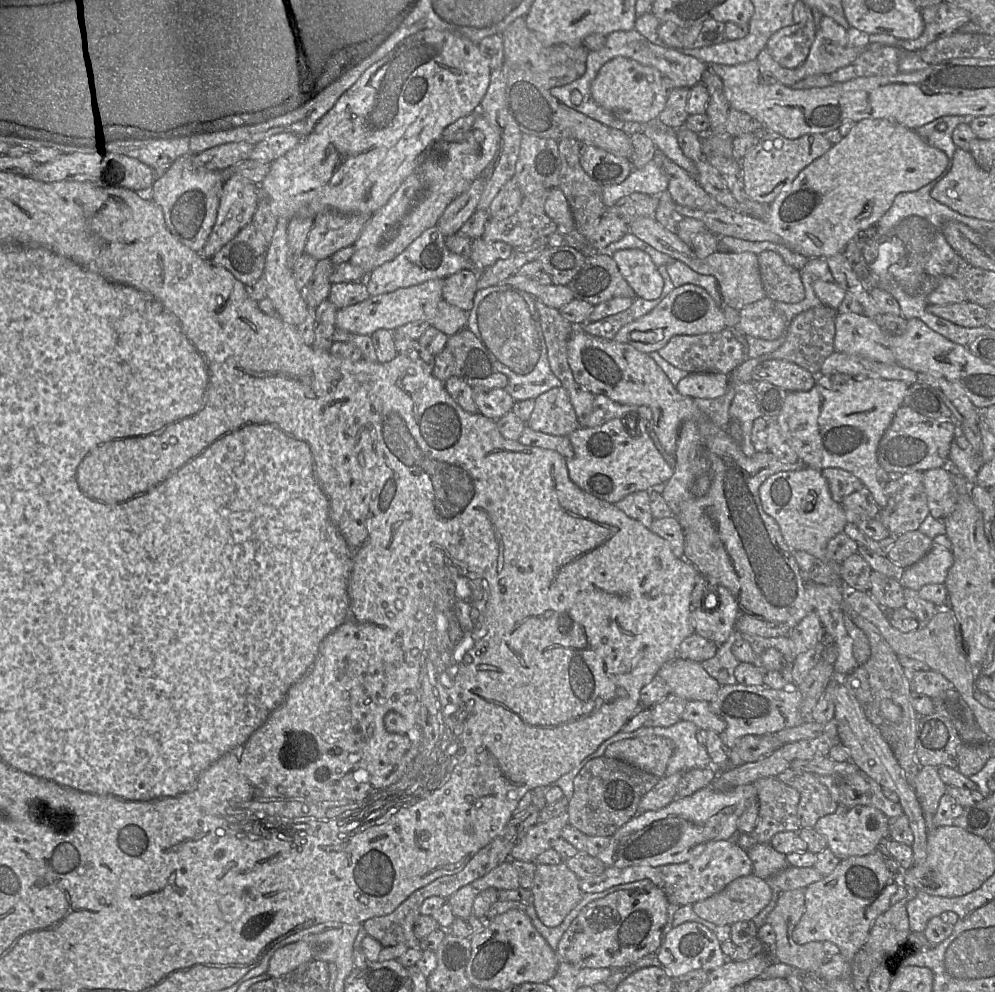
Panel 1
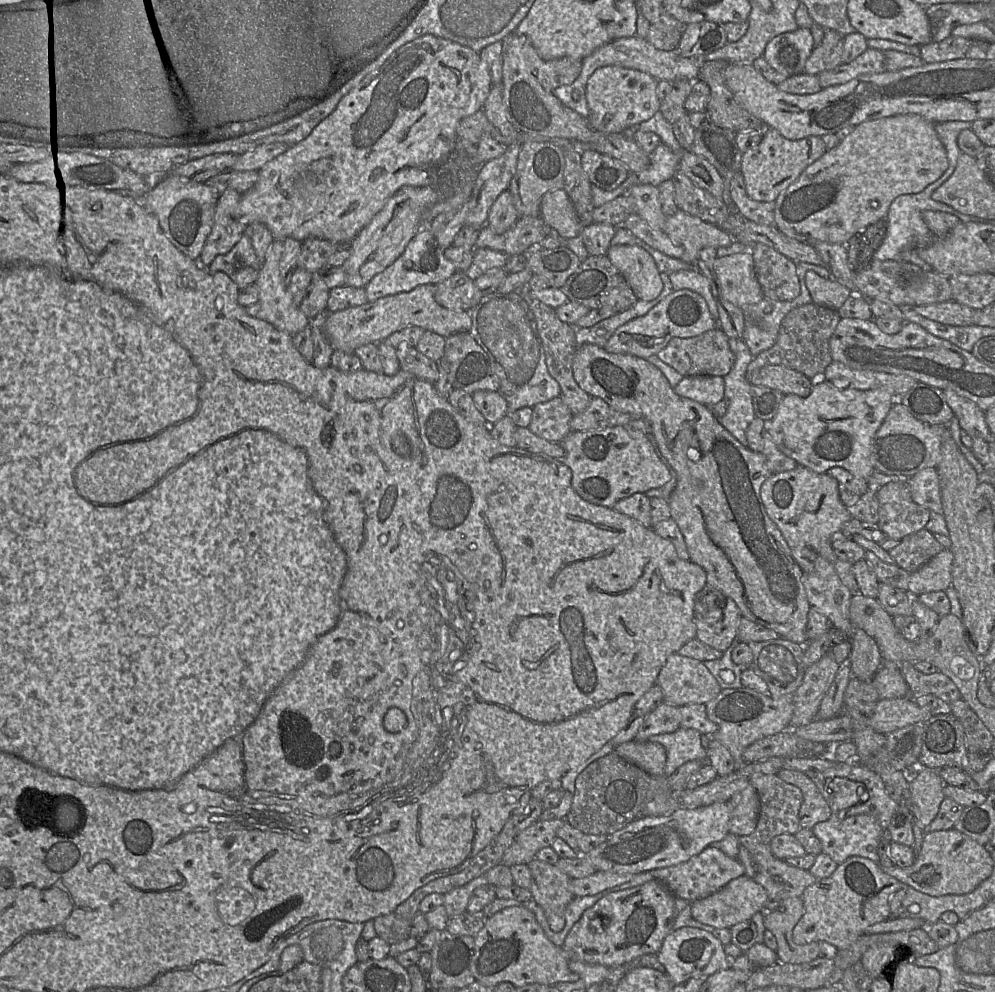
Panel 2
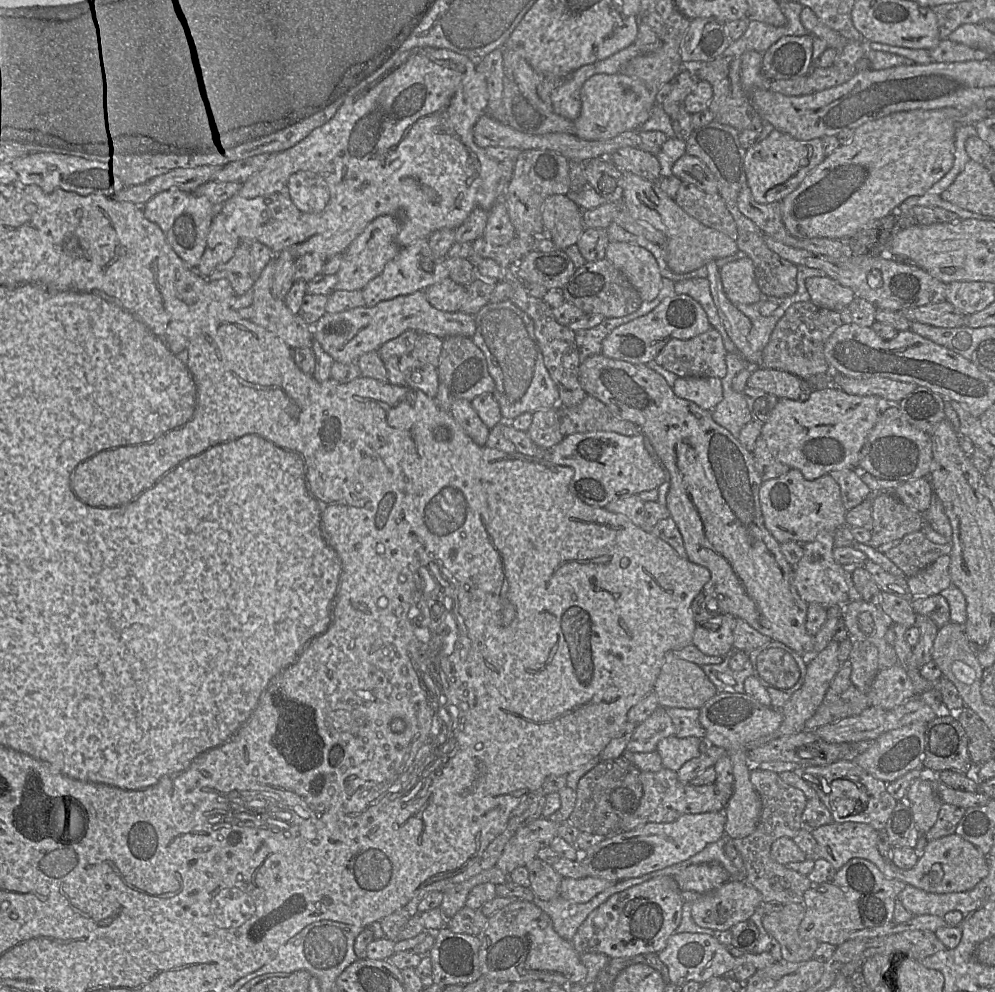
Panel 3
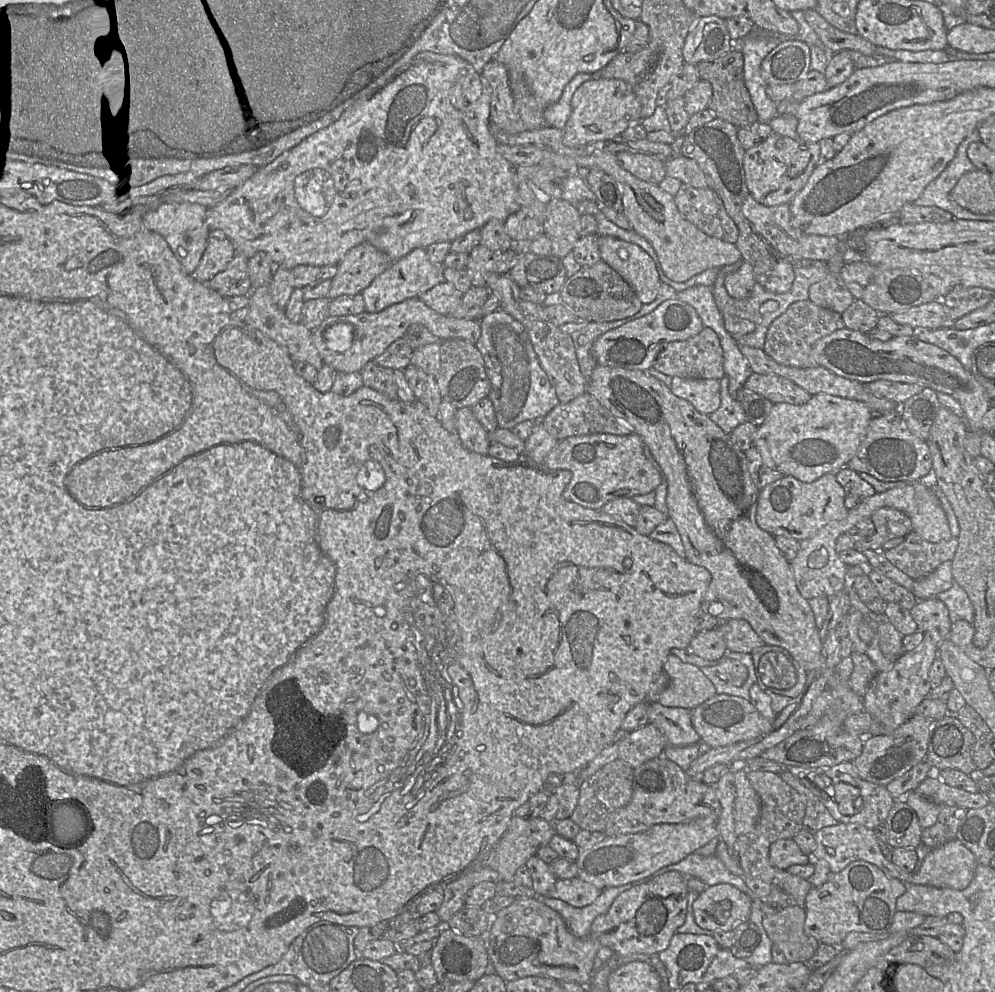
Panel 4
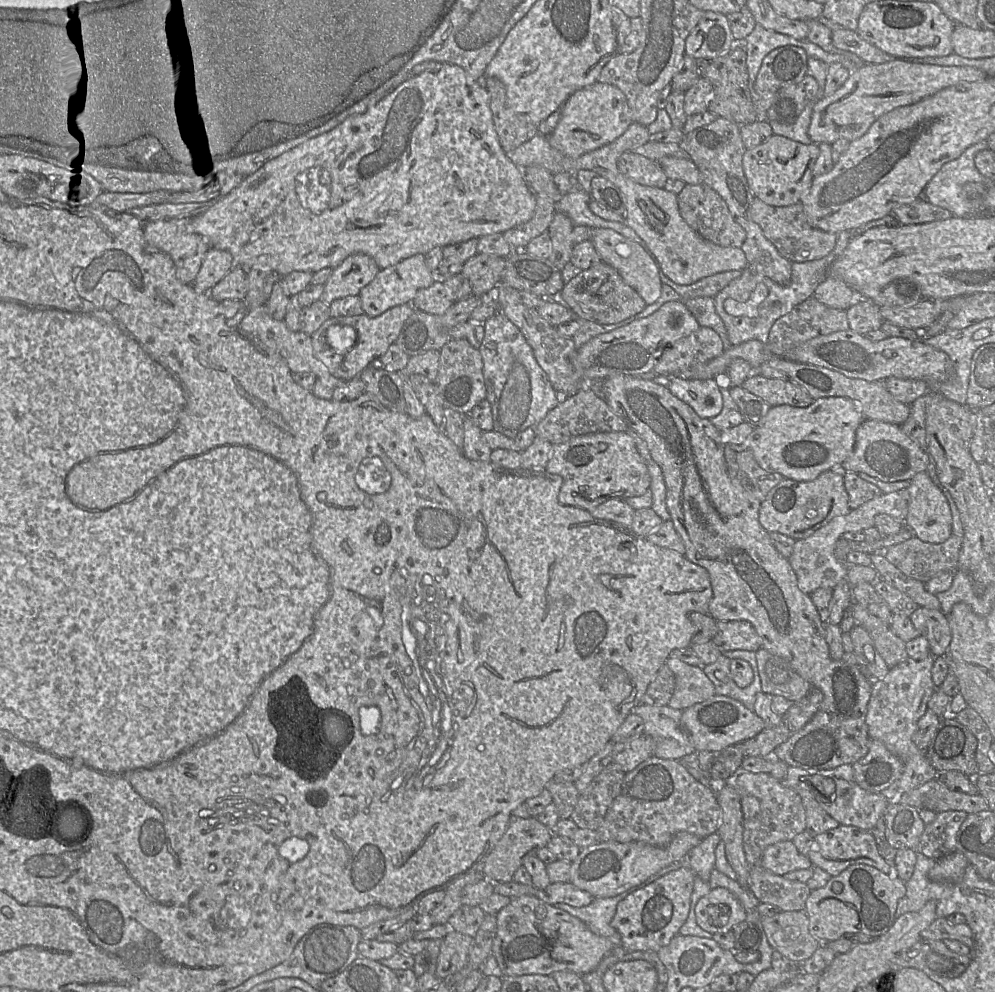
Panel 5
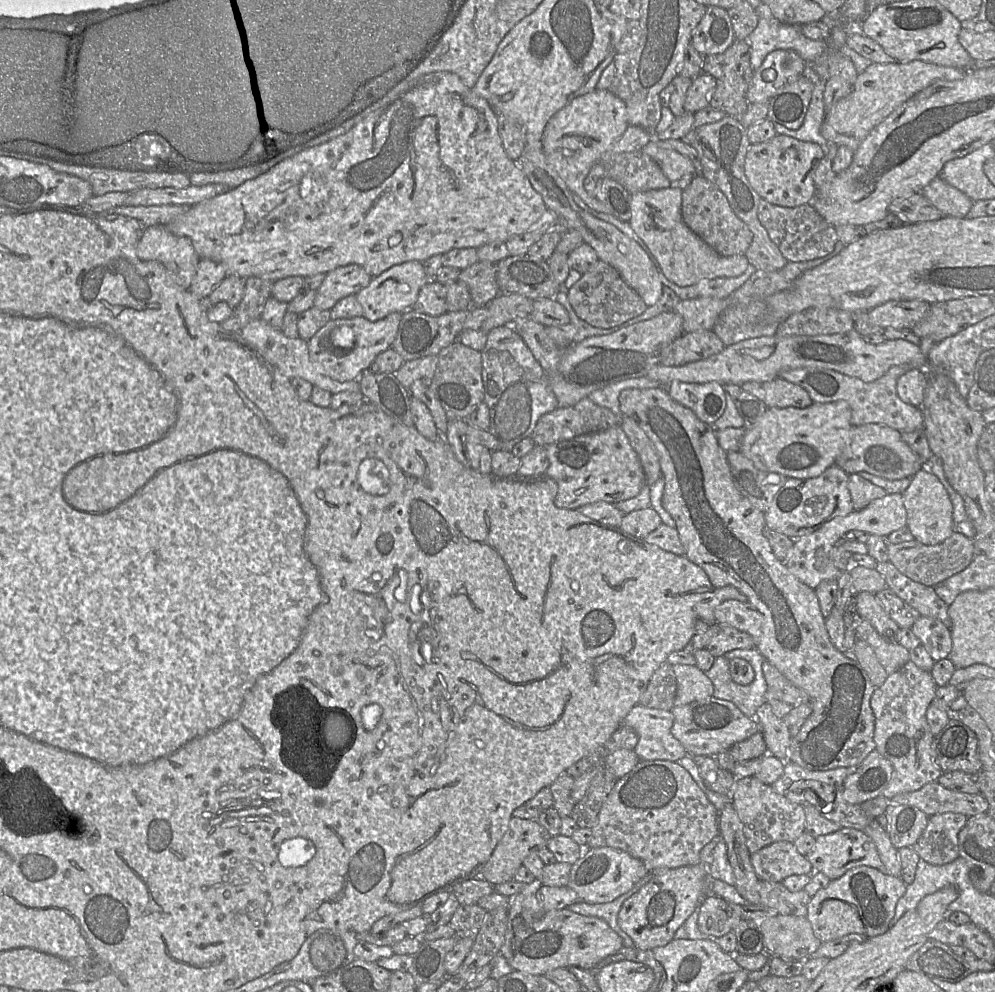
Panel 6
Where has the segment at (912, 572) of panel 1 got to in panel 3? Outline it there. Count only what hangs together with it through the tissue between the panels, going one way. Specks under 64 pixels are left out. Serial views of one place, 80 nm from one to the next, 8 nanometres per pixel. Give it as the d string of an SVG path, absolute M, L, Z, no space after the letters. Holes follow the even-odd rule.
M949 555L940 556L918 574L908 577L907 584L914 598L938 595L951 585Z

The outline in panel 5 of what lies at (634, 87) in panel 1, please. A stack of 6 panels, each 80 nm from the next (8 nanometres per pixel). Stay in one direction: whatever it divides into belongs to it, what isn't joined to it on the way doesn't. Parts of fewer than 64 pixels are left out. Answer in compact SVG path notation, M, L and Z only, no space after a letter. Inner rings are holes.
M596 82L571 95L561 106L560 120L553 132L546 136L551 145L565 156L577 158L587 152L610 144L619 138L633 123L632 110L624 93L614 85Z

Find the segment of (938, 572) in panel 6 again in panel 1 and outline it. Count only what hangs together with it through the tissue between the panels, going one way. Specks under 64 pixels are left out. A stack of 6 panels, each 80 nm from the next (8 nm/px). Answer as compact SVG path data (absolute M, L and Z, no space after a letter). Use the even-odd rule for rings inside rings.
M918 530L906 532L895 537L893 545L886 549L886 557L894 564L908 568L922 559L932 549L933 545L933 539Z

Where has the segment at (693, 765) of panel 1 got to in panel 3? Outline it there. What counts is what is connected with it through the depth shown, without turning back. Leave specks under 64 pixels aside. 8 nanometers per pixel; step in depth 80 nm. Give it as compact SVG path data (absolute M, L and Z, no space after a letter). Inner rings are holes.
M666 737L657 744L656 751L662 759L664 768L677 772L687 761L699 757L700 740L697 737Z

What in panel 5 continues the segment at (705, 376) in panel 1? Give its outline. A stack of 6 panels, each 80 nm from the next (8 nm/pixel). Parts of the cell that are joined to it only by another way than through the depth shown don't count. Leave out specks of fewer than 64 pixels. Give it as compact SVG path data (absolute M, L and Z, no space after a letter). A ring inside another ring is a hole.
M671 377L667 388L674 396L691 406L701 418L710 419L723 408L723 397L714 378Z

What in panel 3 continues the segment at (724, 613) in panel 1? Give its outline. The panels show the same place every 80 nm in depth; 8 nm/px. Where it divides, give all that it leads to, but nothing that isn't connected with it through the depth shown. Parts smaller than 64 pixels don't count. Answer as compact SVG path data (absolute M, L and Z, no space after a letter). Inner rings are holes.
M724 614L716 630L697 625L692 643L704 654L725 657L733 648L736 617Z

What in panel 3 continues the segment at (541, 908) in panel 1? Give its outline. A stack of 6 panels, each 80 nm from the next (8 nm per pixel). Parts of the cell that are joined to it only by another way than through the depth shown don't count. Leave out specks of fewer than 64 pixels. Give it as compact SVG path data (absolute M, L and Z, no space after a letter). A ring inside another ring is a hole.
M535 857L525 866L529 872L530 888L537 898L548 901L560 896L563 877L552 865Z

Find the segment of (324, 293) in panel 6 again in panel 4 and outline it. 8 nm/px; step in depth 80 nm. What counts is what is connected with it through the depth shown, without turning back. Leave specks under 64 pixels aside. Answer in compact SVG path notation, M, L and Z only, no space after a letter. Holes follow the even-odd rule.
M361 243L352 247L339 264L337 264L337 273L331 280L331 287L327 298L333 300L342 295L355 295L363 292L363 290L391 264L391 259L370 243Z

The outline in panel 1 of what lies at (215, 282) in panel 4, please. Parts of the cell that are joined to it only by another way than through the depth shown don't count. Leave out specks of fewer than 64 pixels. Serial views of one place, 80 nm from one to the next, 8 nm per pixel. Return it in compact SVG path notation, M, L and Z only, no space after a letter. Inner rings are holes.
M251 222L224 245L210 260L231 272L245 286L264 274L268 243Z

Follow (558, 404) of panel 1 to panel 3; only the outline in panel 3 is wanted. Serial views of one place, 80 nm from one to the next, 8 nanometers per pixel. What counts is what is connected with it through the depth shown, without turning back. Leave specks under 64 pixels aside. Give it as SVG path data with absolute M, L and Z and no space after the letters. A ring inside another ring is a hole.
M558 407L533 412L528 435L535 444L545 450L551 450L561 442L565 436L560 431Z

